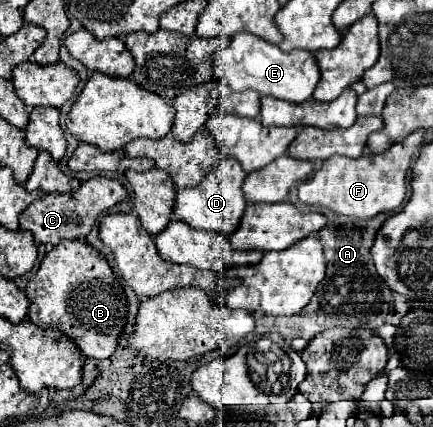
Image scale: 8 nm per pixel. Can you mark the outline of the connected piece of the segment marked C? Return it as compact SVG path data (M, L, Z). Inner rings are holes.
M92 177L84 181L74 193L42 195L38 201L28 205L20 215L20 229L30 231L36 243L58 245L64 239L84 239L98 217L124 199L128 199L128 191L118 181L108 177Z

